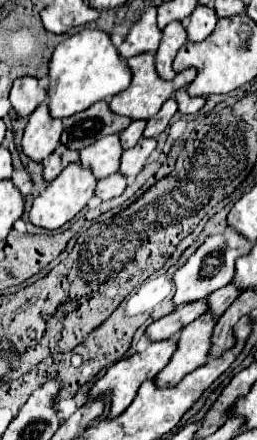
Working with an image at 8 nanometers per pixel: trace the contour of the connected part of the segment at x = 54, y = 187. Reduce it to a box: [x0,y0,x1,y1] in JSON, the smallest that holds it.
[29,161,97,231]

